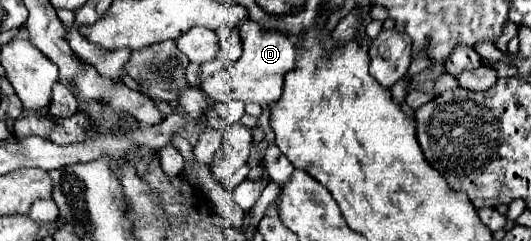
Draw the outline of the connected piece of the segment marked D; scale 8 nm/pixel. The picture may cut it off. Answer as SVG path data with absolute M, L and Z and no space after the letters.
M250 18L240 22L240 36L244 38L244 54L238 58L238 62L234 62L226 70L220 70L220 72L208 76L206 80L202 80L200 88L208 94L210 100L256 102L262 108L266 108L266 106L278 102L278 98L282 96L284 76L286 76L286 72L290 72L296 66L294 64L296 48L294 48L294 44L290 44L288 36L282 32L276 32L276 30L260 32L258 24L254 24L254 20L250 20Z

